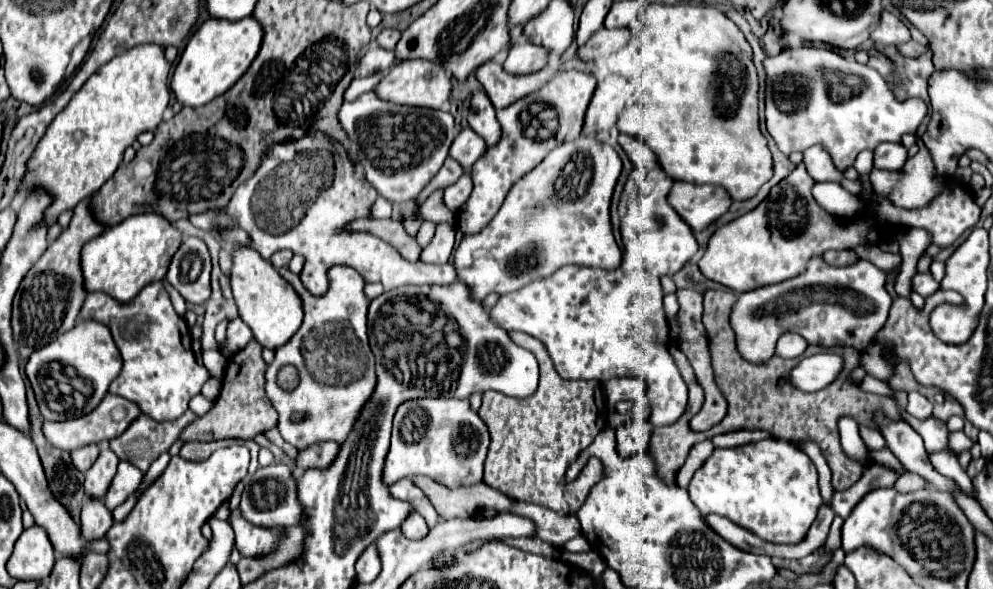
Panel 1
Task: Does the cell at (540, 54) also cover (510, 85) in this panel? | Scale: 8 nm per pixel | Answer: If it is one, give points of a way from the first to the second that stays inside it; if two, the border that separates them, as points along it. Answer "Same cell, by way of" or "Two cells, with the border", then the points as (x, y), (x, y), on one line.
Two cells, with the border (502, 64), (505, 71), (514, 76), (538, 72), (538, 70), (550, 64)

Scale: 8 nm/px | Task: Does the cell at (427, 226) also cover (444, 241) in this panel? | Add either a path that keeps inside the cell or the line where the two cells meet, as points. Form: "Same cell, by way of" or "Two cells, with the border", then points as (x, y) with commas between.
Two cells, with the border (423, 249), (426, 248), (426, 246), (428, 246), (428, 244), (430, 244), (430, 242), (432, 241), (432, 238), (434, 238), (437, 225)

